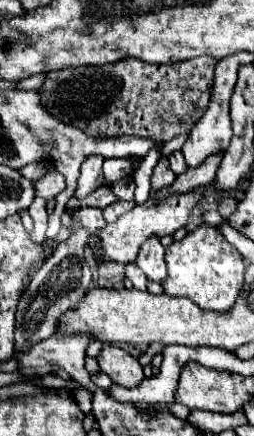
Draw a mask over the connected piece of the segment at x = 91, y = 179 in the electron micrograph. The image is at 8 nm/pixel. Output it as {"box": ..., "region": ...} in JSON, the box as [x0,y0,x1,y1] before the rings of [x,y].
{"box":[75,155,105,199],"region":[[[89,155],[85,159],[85,163],[81,165],[81,175],[79,175],[75,199],[83,199],[83,197],[91,195],[97,187],[101,187],[105,183],[101,165],[103,165],[103,157],[101,155]]]}

